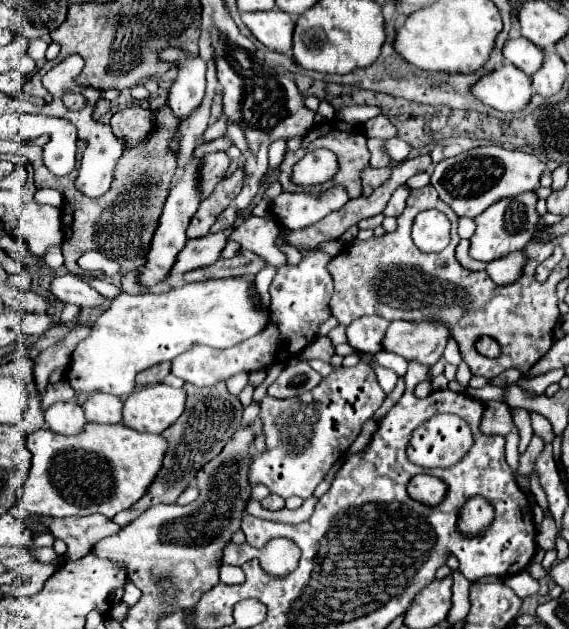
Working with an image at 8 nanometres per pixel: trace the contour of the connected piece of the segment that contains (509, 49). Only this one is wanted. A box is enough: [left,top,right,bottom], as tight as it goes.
[503,38,543,74]

